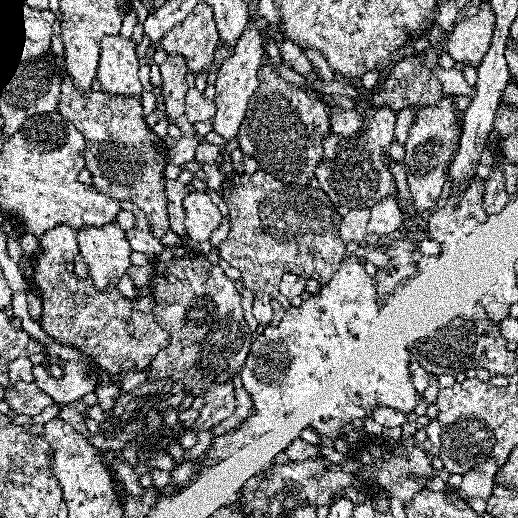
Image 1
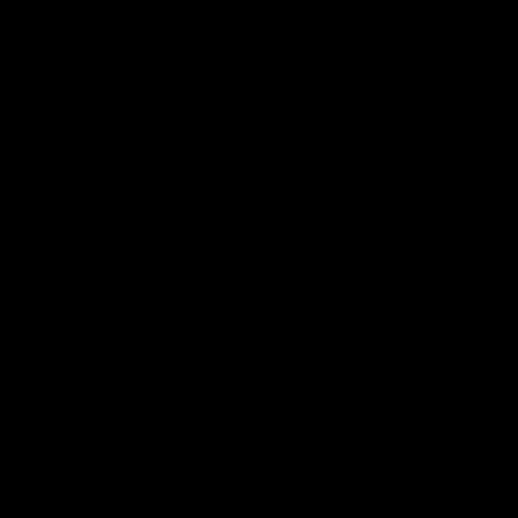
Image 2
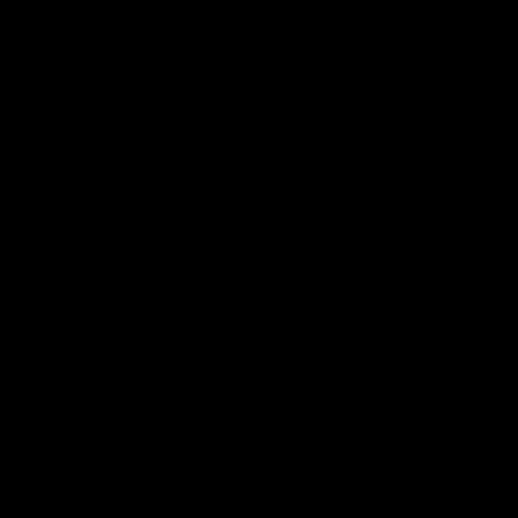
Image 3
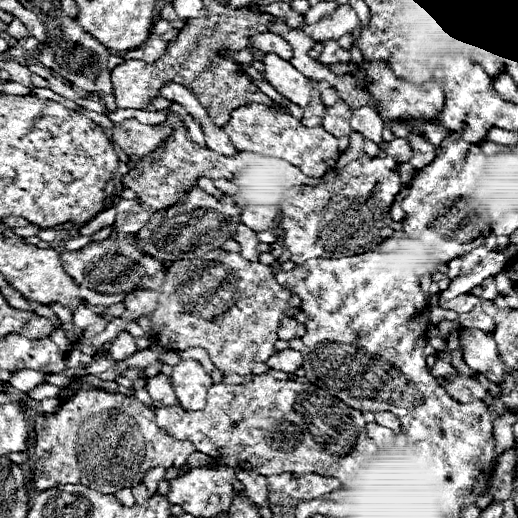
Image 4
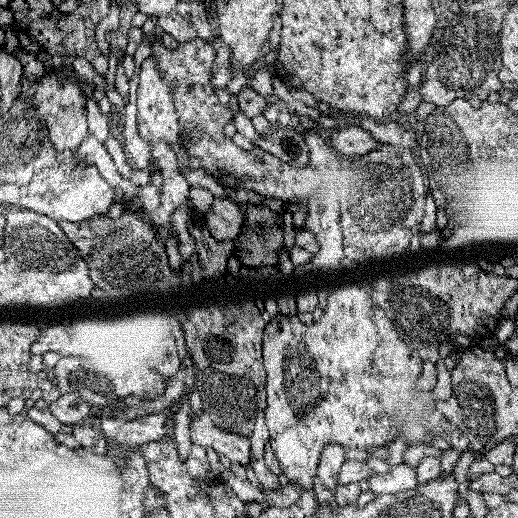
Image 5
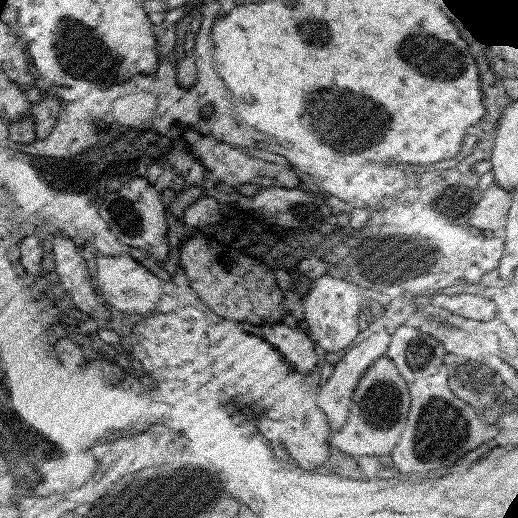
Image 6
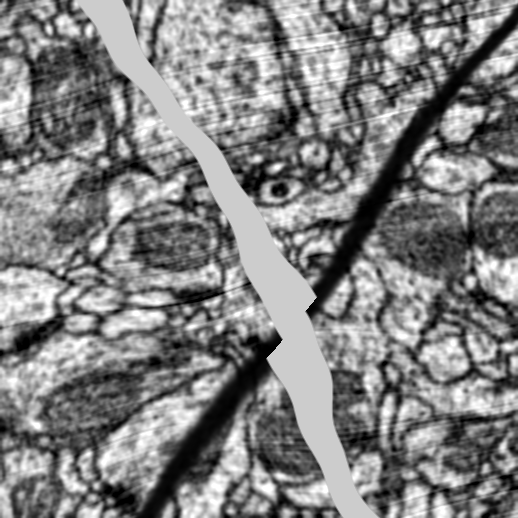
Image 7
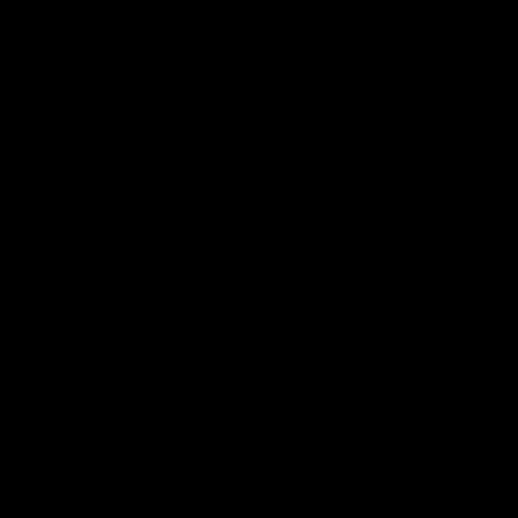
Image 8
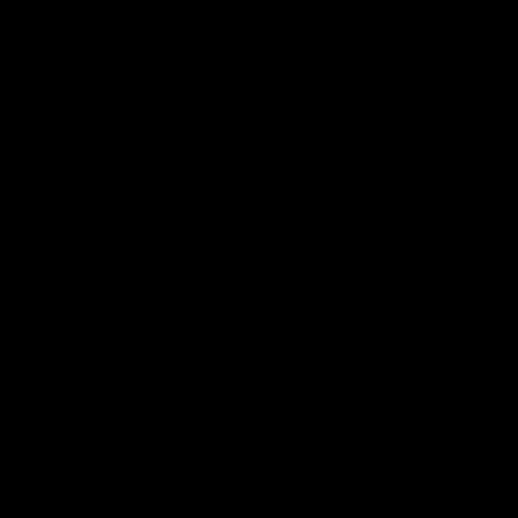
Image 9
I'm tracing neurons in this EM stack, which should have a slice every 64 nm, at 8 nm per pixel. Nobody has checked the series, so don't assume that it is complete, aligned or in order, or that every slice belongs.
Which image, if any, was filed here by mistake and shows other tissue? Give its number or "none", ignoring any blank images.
6

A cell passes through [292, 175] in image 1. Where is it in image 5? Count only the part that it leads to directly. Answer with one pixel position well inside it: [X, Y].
[250, 105]

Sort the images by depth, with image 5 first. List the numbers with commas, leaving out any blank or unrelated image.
5, 7, 4, 1

